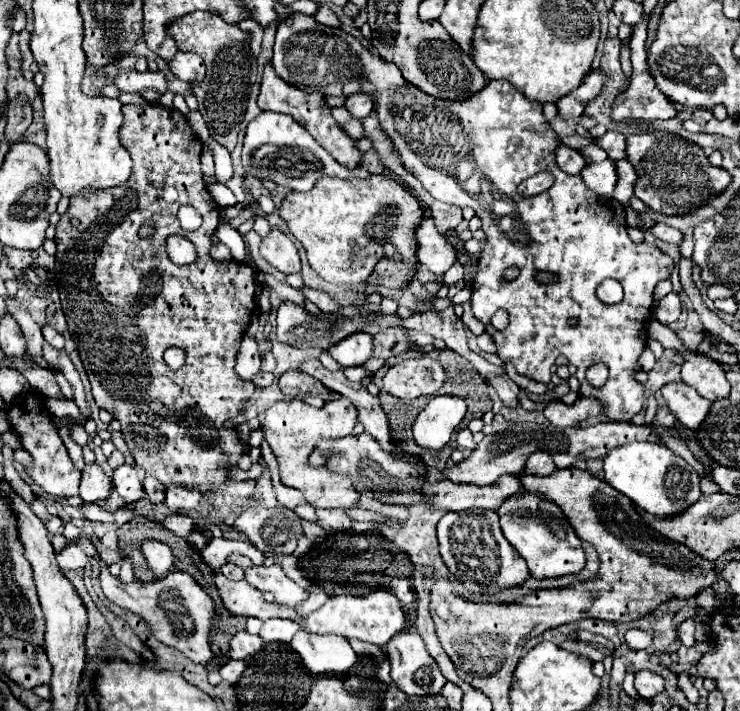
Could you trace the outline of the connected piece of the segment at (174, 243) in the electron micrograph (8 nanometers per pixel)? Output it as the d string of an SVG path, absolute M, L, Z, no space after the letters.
M173 235L167 239L167 254L169 259L178 266L193 263L197 258L197 251L192 242L181 235Z

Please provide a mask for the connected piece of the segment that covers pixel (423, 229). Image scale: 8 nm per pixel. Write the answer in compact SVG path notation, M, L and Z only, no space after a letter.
M428 211L416 231L416 239L418 239L418 261L426 265L432 273L444 275L456 263L456 249L444 235L440 235Z

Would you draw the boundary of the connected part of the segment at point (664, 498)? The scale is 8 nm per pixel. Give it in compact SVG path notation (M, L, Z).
M630 443L612 449L604 457L604 479L640 509L658 517L682 513L702 495L698 489L700 475L664 443Z

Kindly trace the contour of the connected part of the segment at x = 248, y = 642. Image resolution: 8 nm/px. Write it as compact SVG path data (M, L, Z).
M240 631L230 641L230 657L232 659L248 659L256 655L264 647L264 641L260 635L250 635L246 631Z

